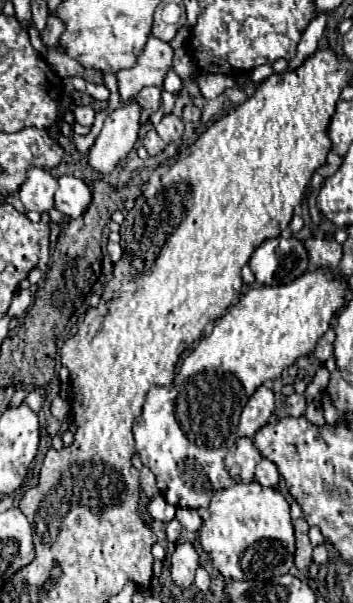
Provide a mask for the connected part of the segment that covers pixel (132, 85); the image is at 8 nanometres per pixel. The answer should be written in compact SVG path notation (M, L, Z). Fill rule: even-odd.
M151 34L135 66L117 72L121 102L131 102L135 94L145 86L161 88L171 64L173 64L173 48L169 46L169 42L163 42Z

